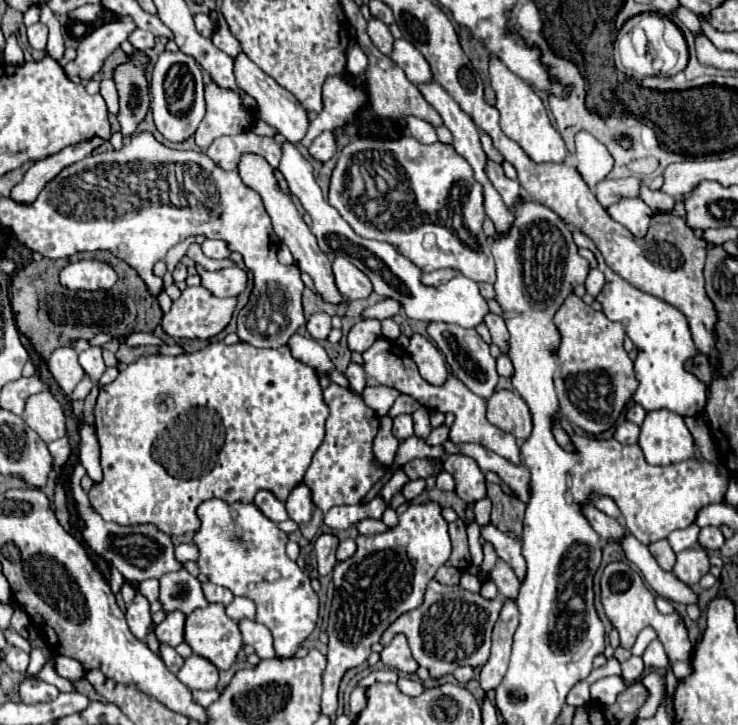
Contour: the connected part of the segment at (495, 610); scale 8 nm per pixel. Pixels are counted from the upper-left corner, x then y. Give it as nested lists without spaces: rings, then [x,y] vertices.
[[[432,579],[426,589],[424,603],[400,615],[380,637],[382,645],[388,645],[396,633],[408,637],[412,655],[420,667],[430,671],[430,677],[444,677],[454,673],[456,667],[470,665],[482,667],[490,657],[490,633],[500,615],[502,601],[484,599],[480,593],[470,593],[462,587],[448,587]]]

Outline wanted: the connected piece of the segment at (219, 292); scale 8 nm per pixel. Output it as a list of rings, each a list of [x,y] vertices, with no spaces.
[[[199,264],[195,265],[198,275],[202,277],[202,287],[206,287],[216,297],[236,297],[246,285],[246,271],[238,267],[206,271]]]

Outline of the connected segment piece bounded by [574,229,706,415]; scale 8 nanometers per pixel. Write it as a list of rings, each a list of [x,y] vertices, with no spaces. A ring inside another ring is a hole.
[[[574,229],[574,243],[578,247],[590,249],[596,255],[598,269],[606,277],[606,285],[596,299],[600,301],[602,311],[610,321],[624,323],[626,335],[632,339],[638,351],[638,357],[634,361],[634,373],[636,373],[638,387],[632,399],[640,403],[646,411],[670,409],[678,415],[698,415],[706,405],[706,385],[698,381],[690,371],[686,371],[686,361],[696,355],[696,347],[694,347],[686,317],[670,303],[632,287],[628,281],[616,275],[604,263],[596,245],[578,229]]]

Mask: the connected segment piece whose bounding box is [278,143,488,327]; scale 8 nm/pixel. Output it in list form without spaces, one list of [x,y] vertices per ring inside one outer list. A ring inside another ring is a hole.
[[[284,143],[282,161],[280,161],[278,169],[286,177],[292,195],[296,195],[300,199],[302,207],[312,217],[312,233],[316,235],[322,251],[330,253],[330,255],[342,255],[342,257],[350,259],[360,271],[368,273],[374,291],[382,297],[392,297],[394,301],[398,301],[402,305],[406,317],[422,319],[422,321],[454,323],[460,327],[476,327],[484,319],[484,315],[488,313],[488,305],[486,305],[486,299],[478,293],[476,281],[472,281],[464,275],[458,275],[444,285],[428,287],[420,279],[422,271],[412,261],[408,261],[404,255],[400,255],[392,245],[358,237],[352,231],[352,227],[340,217],[340,213],[334,207],[330,207],[328,201],[322,197],[322,191],[312,175],[312,165],[300,155],[300,151],[292,143]]]

